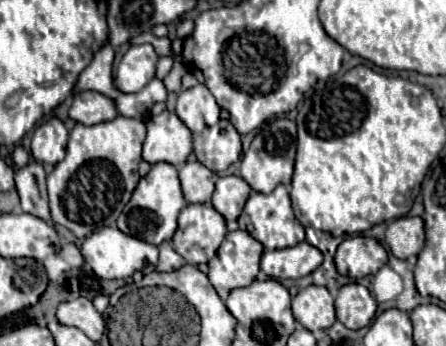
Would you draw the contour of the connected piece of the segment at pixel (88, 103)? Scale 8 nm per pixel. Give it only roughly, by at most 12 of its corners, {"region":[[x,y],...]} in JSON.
{"region":[[95,91],[73,95],[69,117],[83,125],[115,119],[115,103]]}

